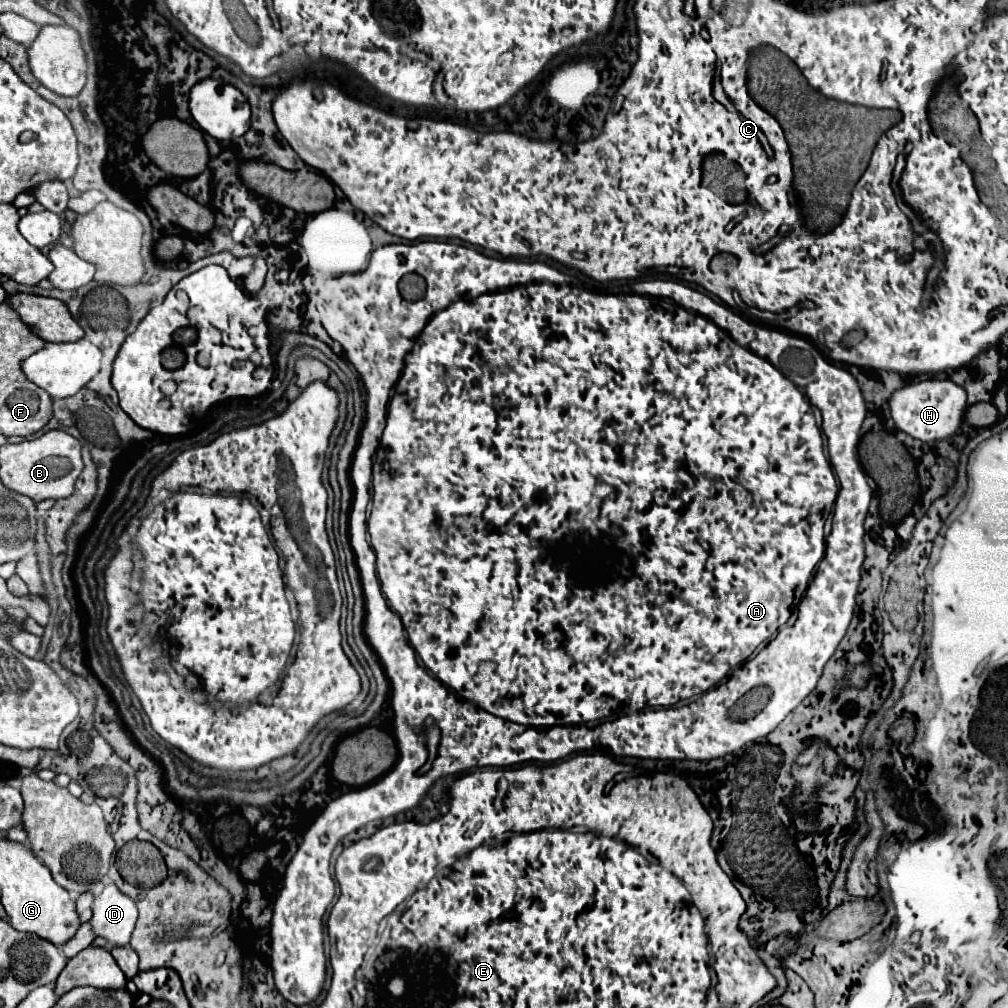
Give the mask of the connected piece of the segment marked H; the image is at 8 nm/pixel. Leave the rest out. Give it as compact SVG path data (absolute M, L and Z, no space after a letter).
M924 380L918 384L906 384L890 398L896 428L922 442L938 442L956 436L964 424L966 408L966 392L952 380Z

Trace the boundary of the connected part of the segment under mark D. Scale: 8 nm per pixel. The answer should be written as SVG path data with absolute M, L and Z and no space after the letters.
M116 884L104 886L94 898L92 926L96 936L104 936L112 946L124 946L130 942L130 934L136 926L138 910L132 898L122 894Z

